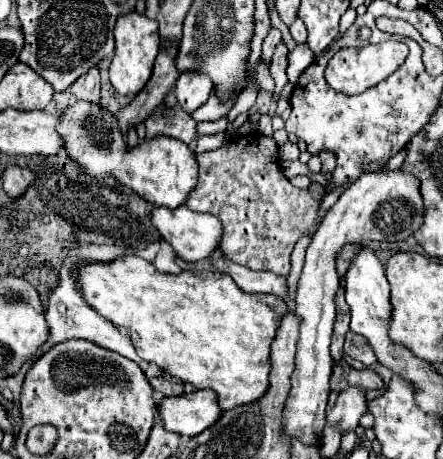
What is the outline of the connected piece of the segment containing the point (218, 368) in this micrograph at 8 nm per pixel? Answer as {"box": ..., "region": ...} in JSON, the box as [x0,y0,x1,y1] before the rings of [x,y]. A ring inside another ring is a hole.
{"box":[76,255,290,437],"region":[[[126,255],[112,263],[94,263],[82,265],[76,269],[78,285],[86,301],[110,323],[122,327],[130,333],[130,339],[144,361],[156,363],[166,375],[190,383],[200,391],[190,395],[166,397],[160,403],[160,419],[168,431],[178,435],[196,437],[210,425],[214,425],[222,409],[234,409],[236,405],[246,405],[258,401],[270,387],[270,343],[276,337],[282,317],[290,311],[288,303],[276,295],[258,295],[244,293],[224,273],[206,273],[206,271],[182,271],[180,275],[158,273],[152,263]]]}

